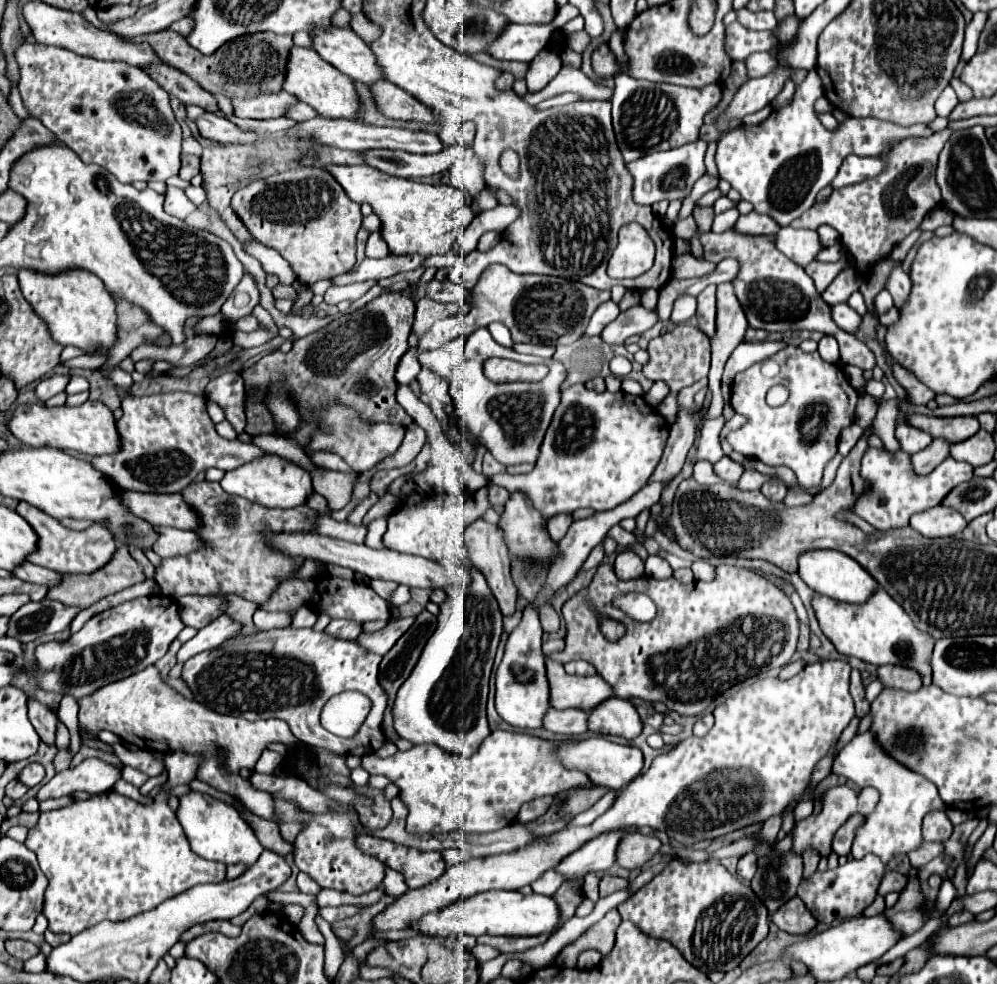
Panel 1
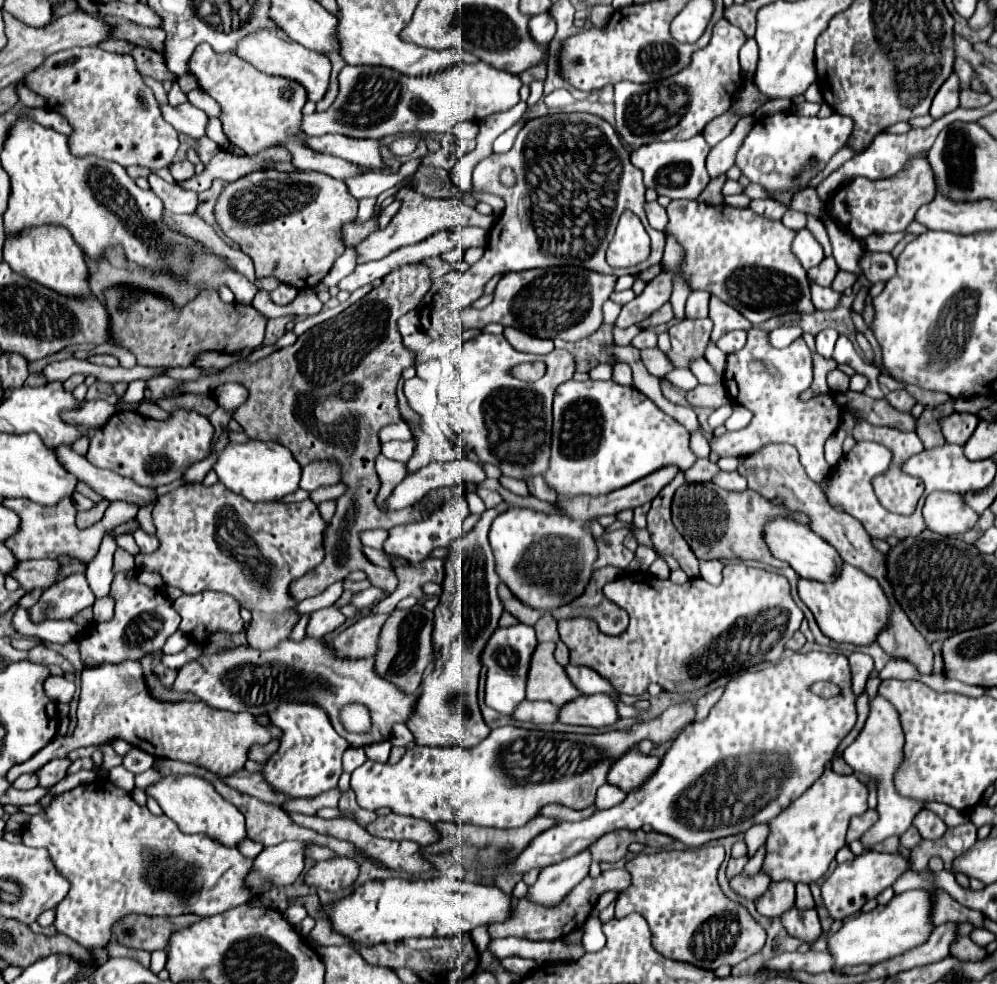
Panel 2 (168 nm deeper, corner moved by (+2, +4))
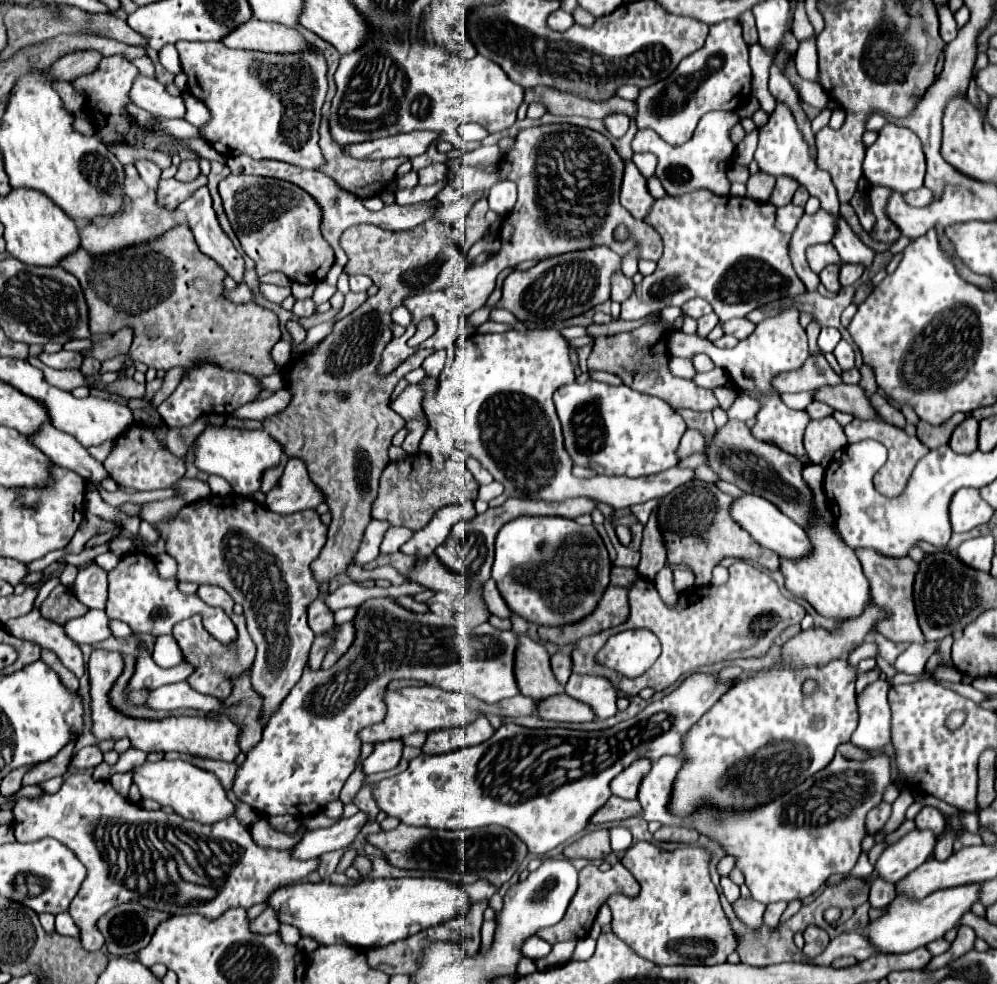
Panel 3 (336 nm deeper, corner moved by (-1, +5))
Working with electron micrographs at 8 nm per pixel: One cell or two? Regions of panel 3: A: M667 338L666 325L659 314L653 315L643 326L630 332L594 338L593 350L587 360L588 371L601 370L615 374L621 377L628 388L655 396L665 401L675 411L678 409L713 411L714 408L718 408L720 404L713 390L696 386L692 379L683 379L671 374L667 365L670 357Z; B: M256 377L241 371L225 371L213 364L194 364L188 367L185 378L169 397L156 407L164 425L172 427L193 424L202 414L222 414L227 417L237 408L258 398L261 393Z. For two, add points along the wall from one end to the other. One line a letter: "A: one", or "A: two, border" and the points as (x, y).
A: one
B: one

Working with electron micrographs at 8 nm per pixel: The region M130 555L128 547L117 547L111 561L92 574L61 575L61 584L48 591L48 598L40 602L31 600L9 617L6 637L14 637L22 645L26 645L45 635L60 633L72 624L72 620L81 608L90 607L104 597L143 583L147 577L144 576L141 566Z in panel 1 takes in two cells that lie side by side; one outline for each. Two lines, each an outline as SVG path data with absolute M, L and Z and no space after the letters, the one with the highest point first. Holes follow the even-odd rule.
M117 547L111 561L98 571L94 571L92 574L61 575L61 584L48 591L49 599L58 600L60 603L72 607L87 608L104 599L104 597L119 593L119 591L133 587L138 583L143 583L147 577L144 576L141 566L130 555L128 547Z
M46 598L40 602L29 601L16 610L7 622L6 637L14 637L26 645L45 635L64 631L81 608Z

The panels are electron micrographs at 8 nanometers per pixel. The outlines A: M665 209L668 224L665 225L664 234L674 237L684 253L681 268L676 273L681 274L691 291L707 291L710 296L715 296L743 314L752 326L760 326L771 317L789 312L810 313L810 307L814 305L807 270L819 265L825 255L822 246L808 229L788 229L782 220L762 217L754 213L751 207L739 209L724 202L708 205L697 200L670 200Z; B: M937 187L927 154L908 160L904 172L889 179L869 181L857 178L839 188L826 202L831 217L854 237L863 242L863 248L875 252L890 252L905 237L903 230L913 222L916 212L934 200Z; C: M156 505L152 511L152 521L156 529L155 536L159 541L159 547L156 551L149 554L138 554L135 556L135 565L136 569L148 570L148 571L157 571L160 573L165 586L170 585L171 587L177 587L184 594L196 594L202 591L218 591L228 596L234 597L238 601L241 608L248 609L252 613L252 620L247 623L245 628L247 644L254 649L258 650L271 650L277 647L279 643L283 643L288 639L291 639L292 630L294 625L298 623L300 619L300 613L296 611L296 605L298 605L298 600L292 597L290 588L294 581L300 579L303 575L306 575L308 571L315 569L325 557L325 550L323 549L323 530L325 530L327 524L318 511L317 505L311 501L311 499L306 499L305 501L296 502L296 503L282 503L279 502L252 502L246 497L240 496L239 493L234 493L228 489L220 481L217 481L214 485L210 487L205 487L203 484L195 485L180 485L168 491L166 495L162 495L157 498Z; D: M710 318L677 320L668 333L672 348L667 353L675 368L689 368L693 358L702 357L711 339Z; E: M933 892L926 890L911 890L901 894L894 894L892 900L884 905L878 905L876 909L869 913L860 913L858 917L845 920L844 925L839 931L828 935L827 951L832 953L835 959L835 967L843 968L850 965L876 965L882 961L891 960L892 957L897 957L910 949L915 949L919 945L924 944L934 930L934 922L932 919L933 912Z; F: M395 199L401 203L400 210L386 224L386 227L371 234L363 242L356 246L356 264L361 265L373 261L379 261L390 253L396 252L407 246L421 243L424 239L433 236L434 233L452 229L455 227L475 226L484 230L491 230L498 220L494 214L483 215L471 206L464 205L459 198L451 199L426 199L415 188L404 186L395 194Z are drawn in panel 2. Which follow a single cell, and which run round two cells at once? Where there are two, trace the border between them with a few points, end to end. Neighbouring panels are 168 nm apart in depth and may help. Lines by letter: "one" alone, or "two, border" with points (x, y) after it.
A: two, border (797, 231), (791, 242), (791, 249), (806, 270)
B: two, border (902, 231), (873, 233), (861, 240)
C: one
D: one
E: one
F: one

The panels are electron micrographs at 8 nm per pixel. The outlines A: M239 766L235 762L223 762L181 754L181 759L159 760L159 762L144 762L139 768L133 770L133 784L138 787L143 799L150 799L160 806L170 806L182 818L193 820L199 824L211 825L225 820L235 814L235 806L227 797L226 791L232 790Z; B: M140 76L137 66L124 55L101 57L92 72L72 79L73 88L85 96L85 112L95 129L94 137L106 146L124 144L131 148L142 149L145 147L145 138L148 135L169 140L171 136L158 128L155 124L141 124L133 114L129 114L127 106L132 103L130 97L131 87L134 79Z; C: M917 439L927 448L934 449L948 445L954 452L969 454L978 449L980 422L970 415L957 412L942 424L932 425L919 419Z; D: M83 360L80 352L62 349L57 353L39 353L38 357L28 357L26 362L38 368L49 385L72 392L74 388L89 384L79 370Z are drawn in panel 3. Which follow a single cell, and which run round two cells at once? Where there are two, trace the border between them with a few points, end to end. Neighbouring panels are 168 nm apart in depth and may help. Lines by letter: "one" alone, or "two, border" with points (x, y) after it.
A: two, border (179, 759), (209, 770), (218, 779), (225, 791)
B: one
C: two, border (966, 415), (952, 430), (947, 442), (948, 444)
D: two, border (37, 357), (49, 367), (56, 369), (78, 369)

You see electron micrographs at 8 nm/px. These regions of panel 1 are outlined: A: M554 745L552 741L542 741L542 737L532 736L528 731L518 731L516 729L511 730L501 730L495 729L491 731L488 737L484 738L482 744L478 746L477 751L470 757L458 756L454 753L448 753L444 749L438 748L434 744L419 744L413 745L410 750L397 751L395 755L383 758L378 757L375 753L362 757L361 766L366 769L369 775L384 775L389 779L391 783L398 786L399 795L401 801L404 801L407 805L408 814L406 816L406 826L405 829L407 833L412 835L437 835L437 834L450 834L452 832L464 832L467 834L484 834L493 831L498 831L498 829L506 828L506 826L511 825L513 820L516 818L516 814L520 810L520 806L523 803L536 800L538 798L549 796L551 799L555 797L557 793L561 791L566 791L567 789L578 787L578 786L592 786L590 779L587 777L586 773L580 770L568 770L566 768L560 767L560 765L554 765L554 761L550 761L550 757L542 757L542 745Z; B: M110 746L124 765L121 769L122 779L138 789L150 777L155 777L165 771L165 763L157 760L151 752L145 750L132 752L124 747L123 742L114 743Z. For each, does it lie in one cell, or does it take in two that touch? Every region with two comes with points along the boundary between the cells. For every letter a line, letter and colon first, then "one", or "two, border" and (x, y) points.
A: one
B: two, border (124, 766), (132, 766), (143, 772), (148, 778)

